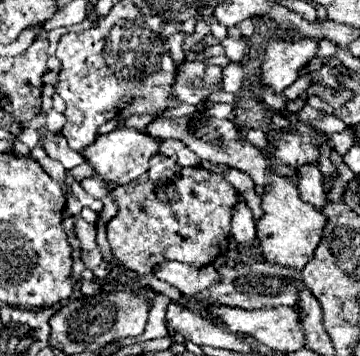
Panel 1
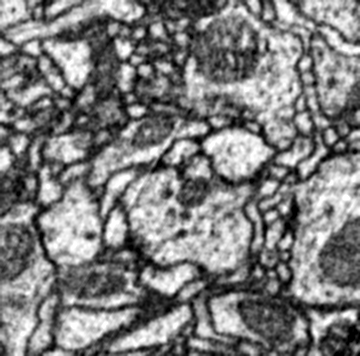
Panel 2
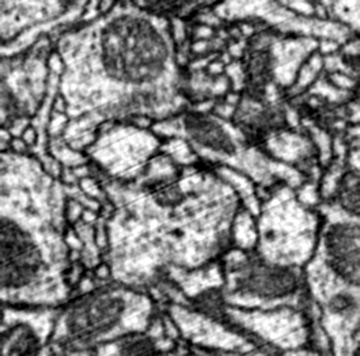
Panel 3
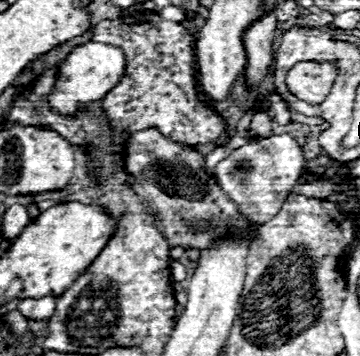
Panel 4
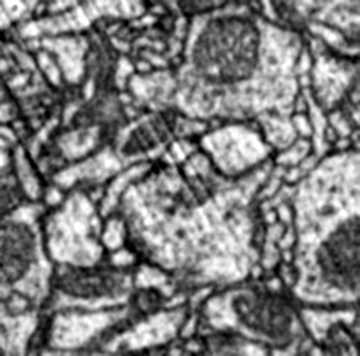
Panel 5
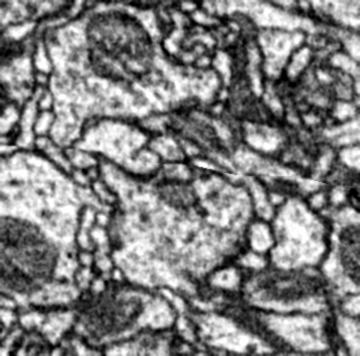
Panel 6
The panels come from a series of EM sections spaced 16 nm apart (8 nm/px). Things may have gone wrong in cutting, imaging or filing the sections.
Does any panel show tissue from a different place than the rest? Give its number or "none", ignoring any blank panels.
4

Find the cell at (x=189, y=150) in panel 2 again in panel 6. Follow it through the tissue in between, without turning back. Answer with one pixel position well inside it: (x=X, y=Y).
(x=168, y=150)

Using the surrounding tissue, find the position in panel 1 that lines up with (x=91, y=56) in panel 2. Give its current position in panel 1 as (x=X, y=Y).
(x=268, y=56)

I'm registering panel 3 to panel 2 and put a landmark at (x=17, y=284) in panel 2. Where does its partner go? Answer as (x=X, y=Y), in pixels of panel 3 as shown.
(x=342, y=284)

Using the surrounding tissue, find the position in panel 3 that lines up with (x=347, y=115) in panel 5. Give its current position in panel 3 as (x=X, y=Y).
(x=12, y=115)

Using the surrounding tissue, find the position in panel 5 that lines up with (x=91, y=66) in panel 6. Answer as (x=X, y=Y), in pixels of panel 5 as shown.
(x=254, y=69)

